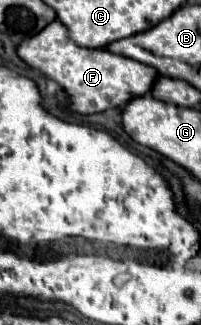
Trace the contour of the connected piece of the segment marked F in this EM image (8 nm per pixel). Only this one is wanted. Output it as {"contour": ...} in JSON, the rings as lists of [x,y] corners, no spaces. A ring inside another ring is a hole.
{"contour":[[[54,20],[40,34],[26,38],[18,46],[18,54],[32,68],[56,80],[72,98],[72,110],[78,114],[98,114],[110,108],[122,108],[136,96],[150,92],[150,84],[158,80],[158,72],[152,66],[134,62],[120,54],[112,54],[102,48],[82,48],[68,36],[68,28]]]}

